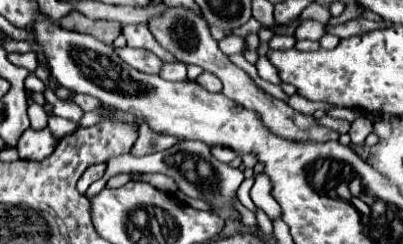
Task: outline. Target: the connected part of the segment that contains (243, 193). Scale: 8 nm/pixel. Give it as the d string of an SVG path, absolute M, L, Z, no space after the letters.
M254 177L244 179L243 183L241 183L238 189L238 198L240 202L249 210L255 211L256 206L251 200L250 197L250 189L254 183Z

